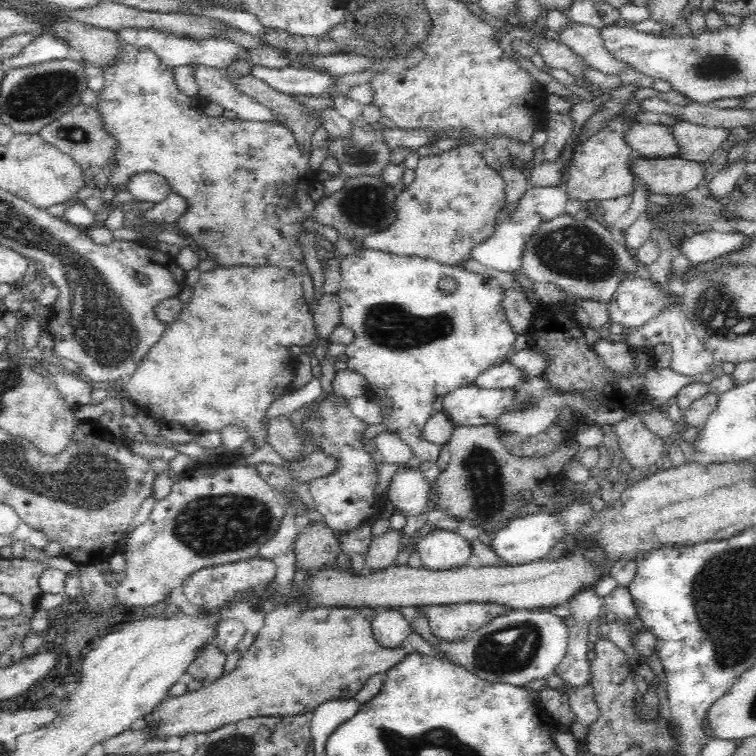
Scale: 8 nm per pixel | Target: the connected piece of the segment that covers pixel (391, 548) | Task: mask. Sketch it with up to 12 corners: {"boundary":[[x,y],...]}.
{"boundary":[[392,528],[373,536],[364,569],[392,564],[402,547]]}

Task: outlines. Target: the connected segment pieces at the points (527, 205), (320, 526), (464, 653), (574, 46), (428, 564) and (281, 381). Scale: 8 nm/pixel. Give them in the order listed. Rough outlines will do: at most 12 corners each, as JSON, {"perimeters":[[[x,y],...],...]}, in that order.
{"perimeters":[[[566,185],[534,187],[519,212],[537,210],[549,221],[565,212]],[[324,521],[298,531],[299,572],[337,564],[336,534]],[[416,607],[412,632],[493,683],[522,687],[564,659],[570,628],[546,608],[498,614],[458,640]],[[582,24],[562,31],[586,66],[622,76],[630,64],[616,59],[602,41],[601,28]],[[435,528],[419,538],[426,568],[468,562],[472,545],[458,531]],[[218,264],[127,377],[256,449],[316,325],[295,268]]]}

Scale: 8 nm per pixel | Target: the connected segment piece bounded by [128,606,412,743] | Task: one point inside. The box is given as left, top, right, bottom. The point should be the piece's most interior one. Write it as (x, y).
(303, 656)

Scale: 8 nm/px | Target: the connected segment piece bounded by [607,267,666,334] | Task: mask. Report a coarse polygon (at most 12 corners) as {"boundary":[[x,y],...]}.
{"boundary":[[641,274],[626,278],[607,304],[625,330],[656,316],[666,292]]}

